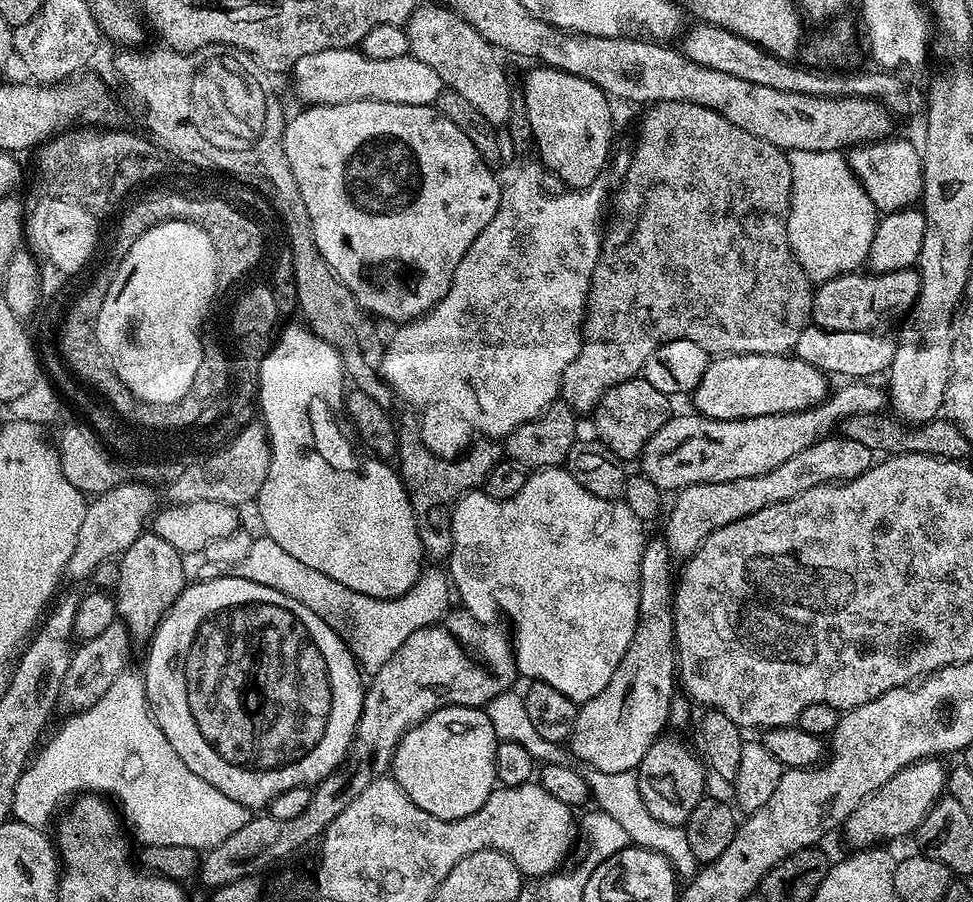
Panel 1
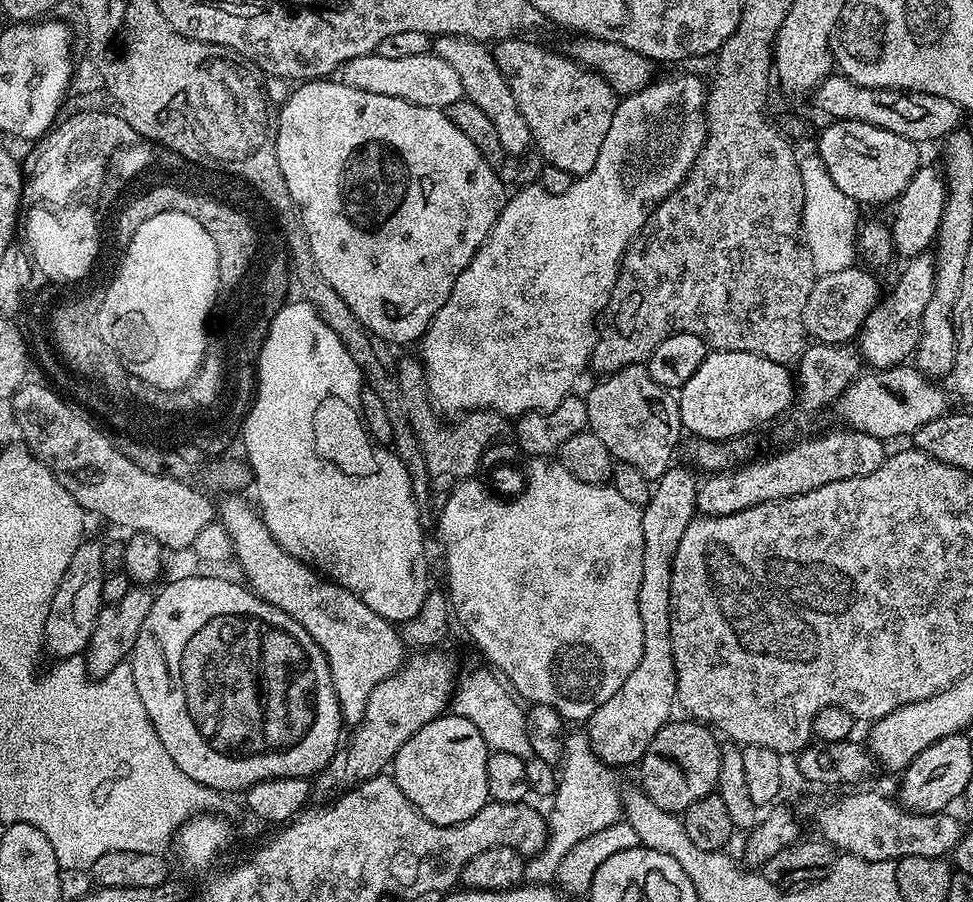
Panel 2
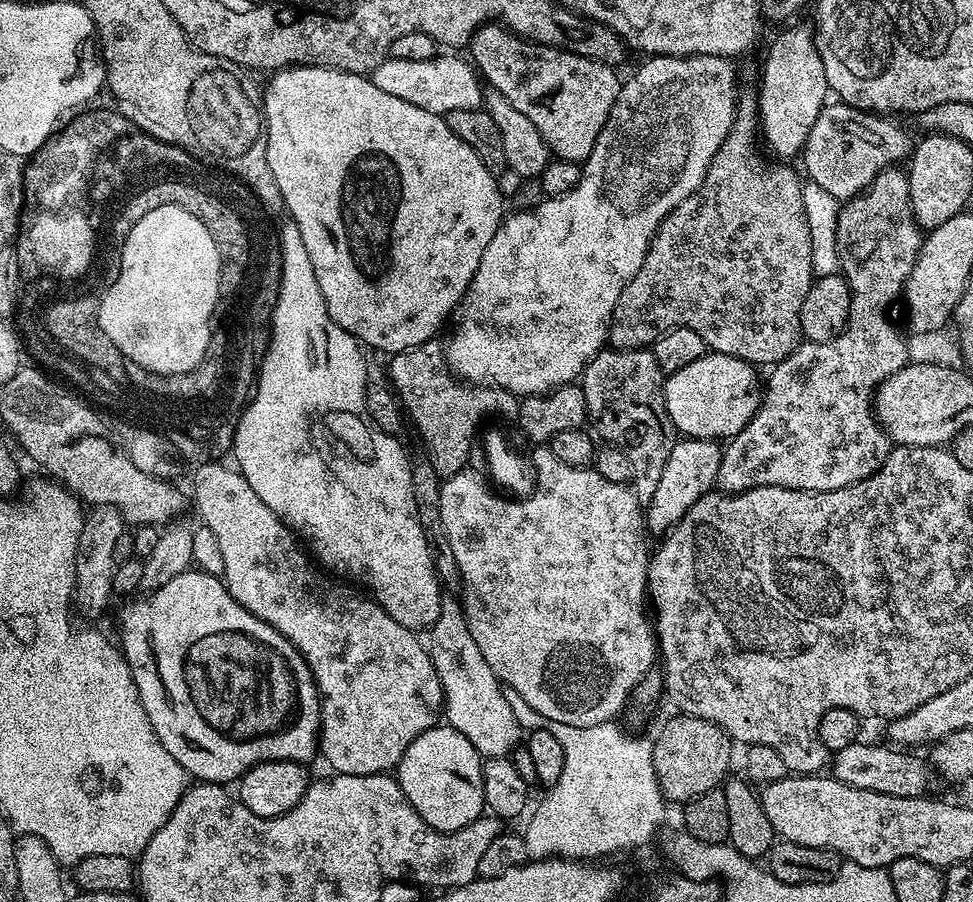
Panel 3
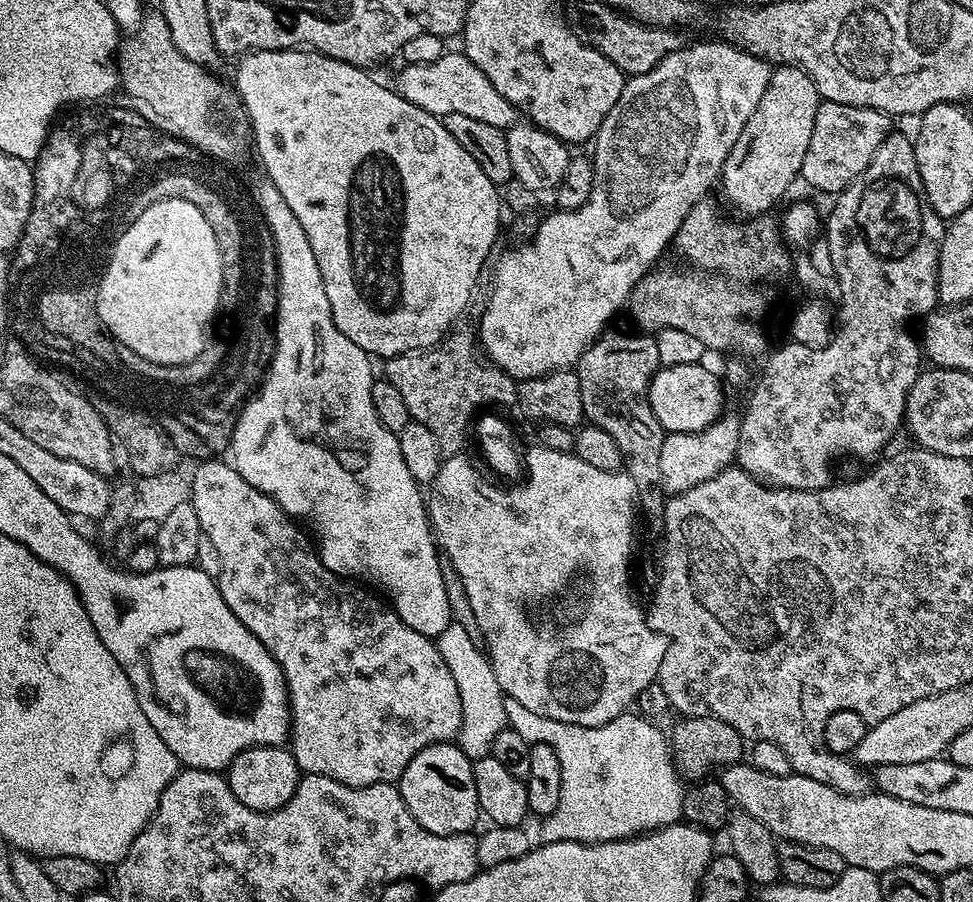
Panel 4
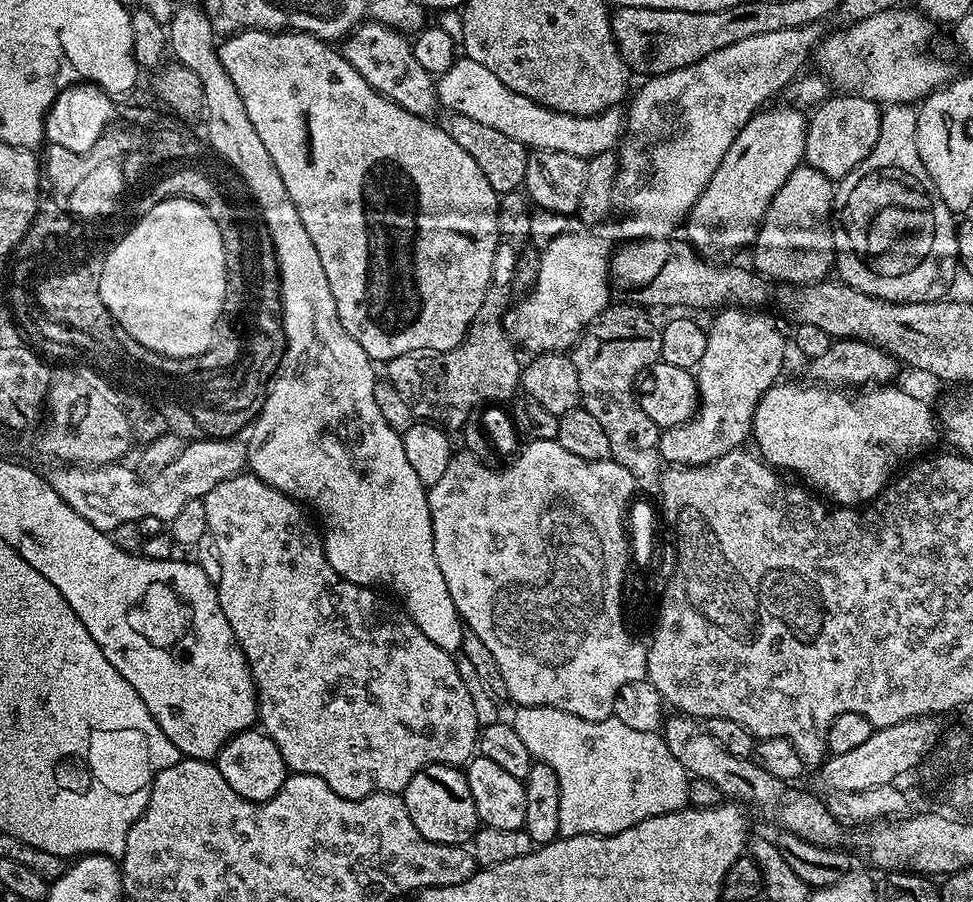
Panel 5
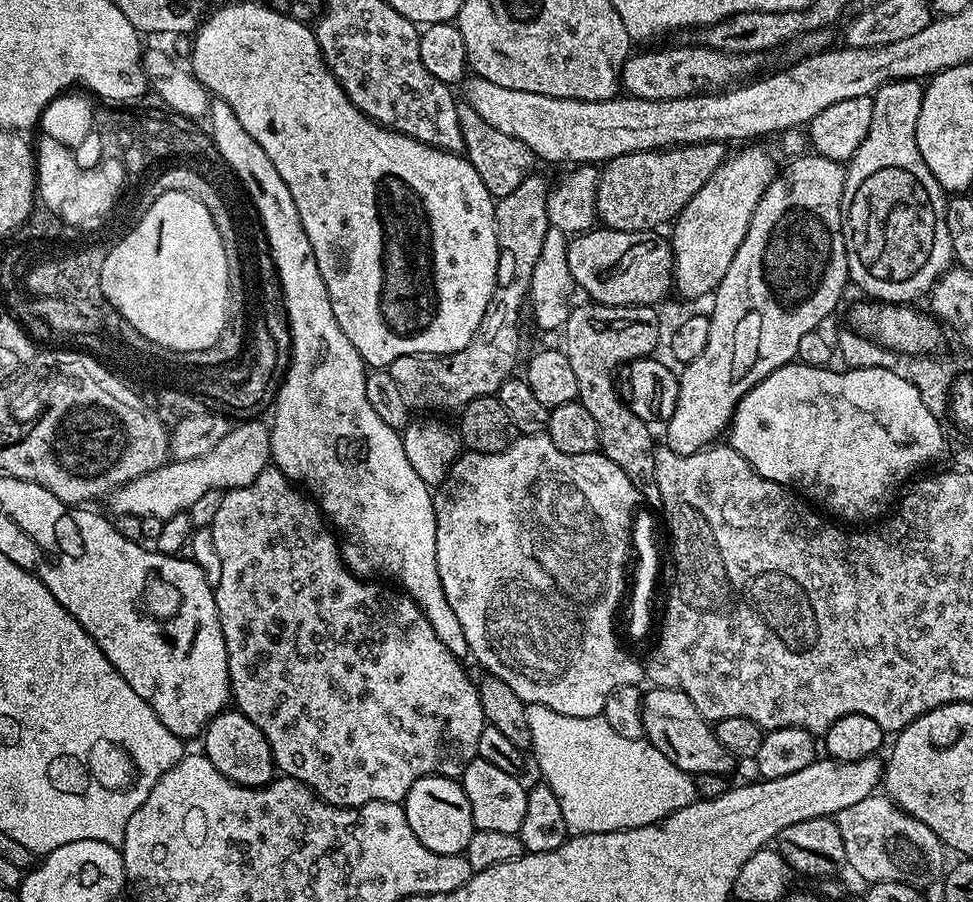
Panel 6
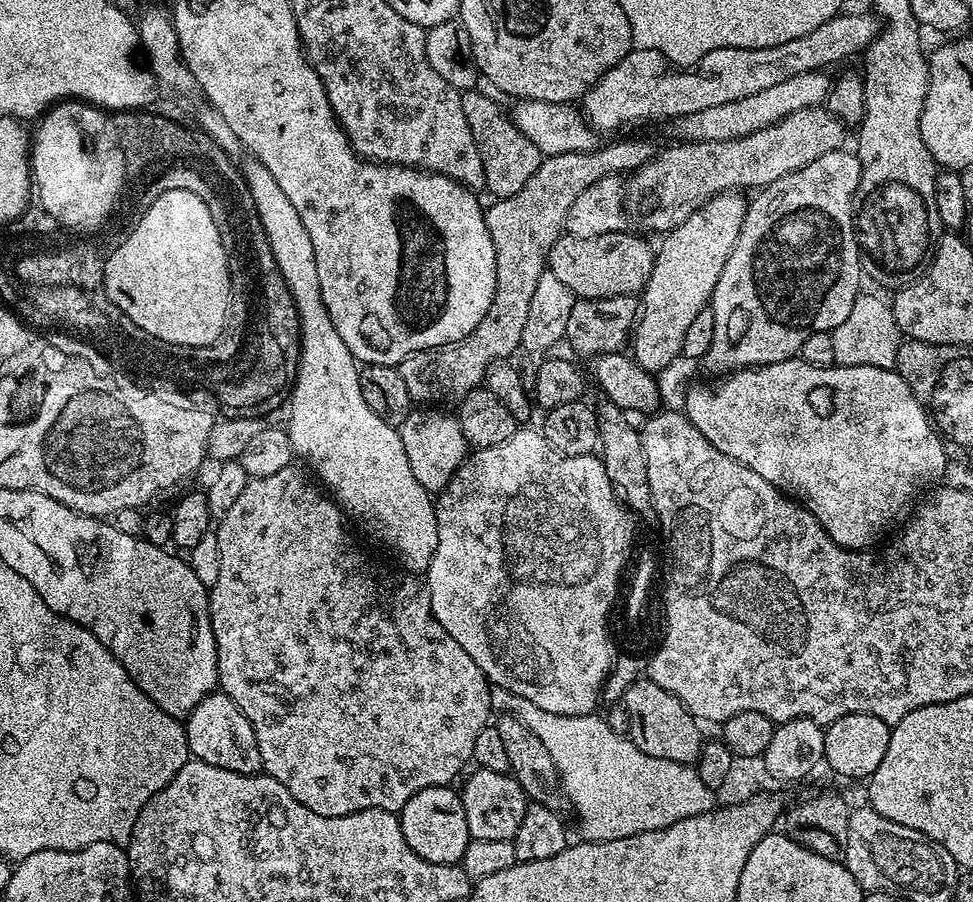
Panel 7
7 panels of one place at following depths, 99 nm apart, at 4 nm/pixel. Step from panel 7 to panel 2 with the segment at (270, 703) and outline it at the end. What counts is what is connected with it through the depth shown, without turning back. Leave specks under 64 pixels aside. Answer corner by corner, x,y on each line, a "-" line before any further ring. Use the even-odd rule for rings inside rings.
240,494
225,495
223,497
225,500
218,504
218,520
219,523
226,526
226,530
230,534
234,560
237,565
240,563
240,568
244,571
245,578
243,577
243,579
246,581
247,587
268,604
273,604
278,610
293,616
311,634
314,642
318,642
318,646
328,659
334,690
340,703
341,717
347,723
349,720
349,725
359,724
361,718
364,717
370,690
374,690
374,686
378,686
380,682
390,678
390,674
398,671
406,659
406,644
397,625
393,624
391,620
374,614
374,610
370,610
370,606
366,606
366,602
362,602
362,598
354,598
354,594
350,594
350,590
338,586
317,572
315,568
305,564
303,560
291,556
270,534
259,511
253,505
251,508
242,496

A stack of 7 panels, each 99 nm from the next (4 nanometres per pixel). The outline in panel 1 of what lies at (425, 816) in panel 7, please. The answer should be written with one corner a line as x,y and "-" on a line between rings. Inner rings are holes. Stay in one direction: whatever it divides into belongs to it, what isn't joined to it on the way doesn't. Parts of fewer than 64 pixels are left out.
439,708
398,742
390,775
426,814
457,820
474,814
497,787
494,750
498,743
484,708

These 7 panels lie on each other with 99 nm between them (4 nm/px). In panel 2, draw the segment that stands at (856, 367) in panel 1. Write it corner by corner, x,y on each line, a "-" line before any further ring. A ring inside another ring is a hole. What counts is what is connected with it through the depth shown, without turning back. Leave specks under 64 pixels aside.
921,254
911,257
905,264
908,265
901,270
900,281
889,292
887,289
886,294
881,295
880,302
860,327
858,352
863,363
872,370
903,365
907,361
904,359
907,356
909,359
918,346
922,310
926,308
926,302
930,300
934,288
936,262
931,255

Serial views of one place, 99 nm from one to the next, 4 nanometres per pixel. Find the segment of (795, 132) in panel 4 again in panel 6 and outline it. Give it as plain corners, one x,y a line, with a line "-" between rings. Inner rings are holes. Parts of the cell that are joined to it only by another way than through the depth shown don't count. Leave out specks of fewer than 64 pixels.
744,146
741,152
733,156
731,153
706,186
686,202
671,225
674,288
688,300
715,293
722,278
726,278
726,270
730,270
730,262
734,262
734,254
742,246
746,230
750,230
750,218
754,218
762,194
766,194
770,182
778,175
778,164
776,168
771,154
756,147
760,146

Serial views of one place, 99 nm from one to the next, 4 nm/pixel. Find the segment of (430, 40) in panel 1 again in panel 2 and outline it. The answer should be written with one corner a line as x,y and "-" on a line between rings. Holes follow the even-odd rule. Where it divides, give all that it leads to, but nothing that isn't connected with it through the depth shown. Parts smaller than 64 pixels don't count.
437,36
431,41
430,48
438,58
450,62
450,67
455,70
462,82
464,96
488,115
498,139
502,141
502,150
505,154
523,157
523,152
532,144
532,131
530,126
526,126
526,118
522,118
514,102
514,94
510,94
510,86
506,78
502,78
502,72
494,62
492,48
487,43
465,36

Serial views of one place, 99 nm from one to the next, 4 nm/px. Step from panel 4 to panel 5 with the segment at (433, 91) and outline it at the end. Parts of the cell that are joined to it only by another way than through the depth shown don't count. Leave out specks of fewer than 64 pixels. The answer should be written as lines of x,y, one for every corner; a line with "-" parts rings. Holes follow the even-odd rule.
457,58
450,70
443,72
435,81
436,98
441,109
448,108
449,113
466,114
466,118
475,118
485,126
494,126
494,130
502,130
502,134
514,138
514,142
522,142
524,147
537,152
565,152
575,156
597,156
603,152
613,151
619,145
626,132
626,120
619,107
607,108
598,116
570,116
550,110
498,82
495,74
490,74
486,66
467,58

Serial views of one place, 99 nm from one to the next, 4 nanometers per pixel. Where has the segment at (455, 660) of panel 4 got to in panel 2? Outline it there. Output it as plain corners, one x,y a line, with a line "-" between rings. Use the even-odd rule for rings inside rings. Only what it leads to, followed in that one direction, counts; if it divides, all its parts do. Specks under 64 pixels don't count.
476,668
464,673
457,679
457,689
453,693
452,710
457,716
470,719
474,726
478,727
483,740
487,742
491,751
516,754
524,759
532,758
532,747
530,738
527,737
525,724
525,709
520,708
520,703
515,695
501,682
501,679
489,669

